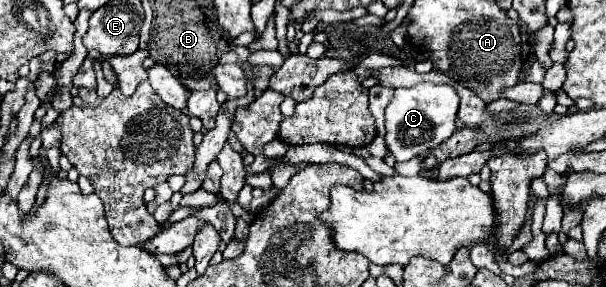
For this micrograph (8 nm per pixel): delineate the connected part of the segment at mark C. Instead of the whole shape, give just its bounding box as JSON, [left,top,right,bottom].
[385,84,459,162]

